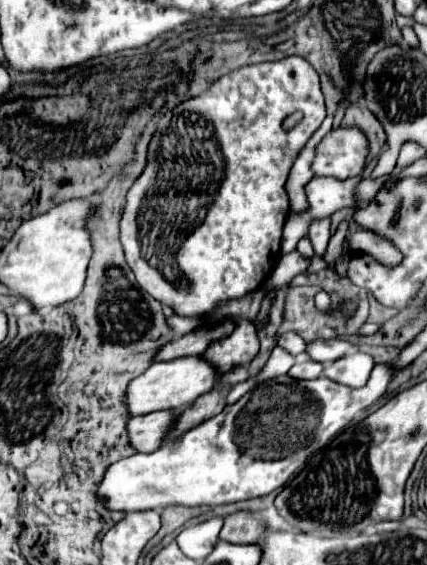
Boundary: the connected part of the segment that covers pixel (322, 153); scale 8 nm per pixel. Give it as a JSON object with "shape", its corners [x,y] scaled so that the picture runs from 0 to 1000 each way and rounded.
{"shape":[[[824,225],[824,228],[787,228],[773,232],[754,253],[745,257],[735,299],[740,310],[759,313],[829,313],[852,303],[862,274],[857,239]]]}

